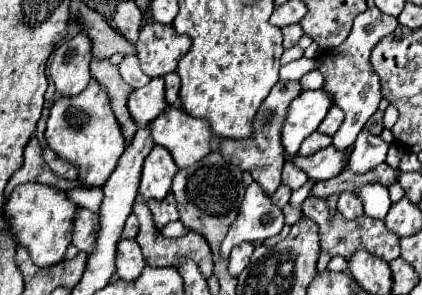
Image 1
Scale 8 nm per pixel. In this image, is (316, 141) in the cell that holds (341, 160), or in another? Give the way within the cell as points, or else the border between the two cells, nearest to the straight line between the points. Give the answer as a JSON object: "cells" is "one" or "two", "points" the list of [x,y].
{"cells":"two","points":[[298,155],[304,157],[311,156],[311,154],[316,154],[319,150],[327,148],[327,146],[330,146],[332,143]]}

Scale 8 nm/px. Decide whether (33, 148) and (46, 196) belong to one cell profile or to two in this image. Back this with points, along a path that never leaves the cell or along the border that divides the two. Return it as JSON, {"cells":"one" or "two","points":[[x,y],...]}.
{"cells":"two","points":[[7,200],[18,185],[27,182],[47,184],[48,186],[58,188],[58,190],[66,191]]}

